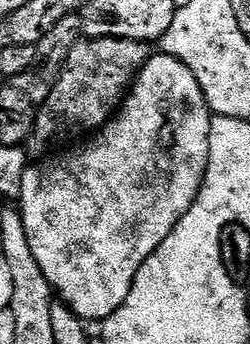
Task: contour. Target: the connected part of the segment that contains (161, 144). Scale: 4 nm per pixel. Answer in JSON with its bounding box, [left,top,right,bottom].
[20,52,211,320]

